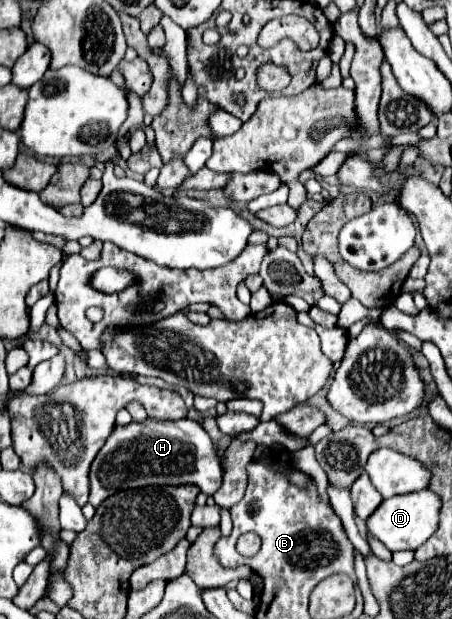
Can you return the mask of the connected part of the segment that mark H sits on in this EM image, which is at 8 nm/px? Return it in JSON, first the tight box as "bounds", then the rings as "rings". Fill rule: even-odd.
{"bounds":[89,417,223,507],"rings":[[[149,417],[141,423],[115,425],[105,445],[109,445],[109,451],[99,453],[91,463],[89,503],[93,507],[99,507],[101,501],[117,491],[141,489],[147,485],[197,485],[201,493],[213,495],[223,479],[213,443],[193,419],[173,421],[173,427],[167,421]]]}

